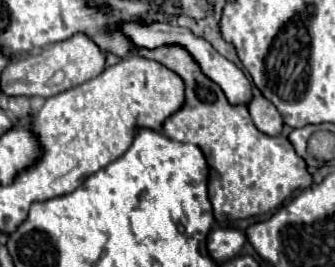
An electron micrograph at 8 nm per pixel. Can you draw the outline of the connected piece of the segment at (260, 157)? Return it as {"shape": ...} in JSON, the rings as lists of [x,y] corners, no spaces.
{"shape":[[[163,46],[157,50],[139,50],[141,56],[153,58],[179,74],[185,82],[185,106],[165,120],[165,136],[177,142],[199,146],[211,168],[209,200],[217,222],[241,220],[265,214],[287,200],[295,190],[313,186],[307,164],[293,150],[285,136],[267,136],[255,128],[247,106],[231,106],[223,90],[201,74],[197,62],[181,46]]]}

